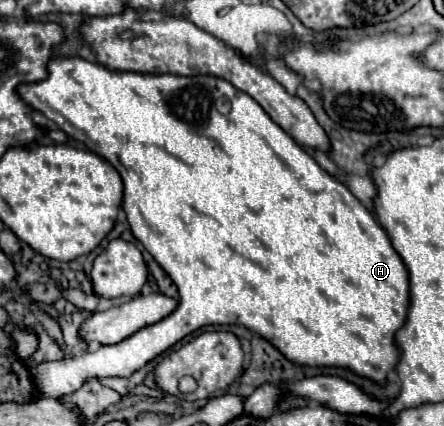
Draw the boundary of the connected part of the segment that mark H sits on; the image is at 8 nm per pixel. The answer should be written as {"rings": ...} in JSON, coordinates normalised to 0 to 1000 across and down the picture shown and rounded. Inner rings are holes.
{"rings":[[[113,134],[108,153],[108,181],[77,195],[45,195],[41,223],[45,232],[68,246],[77,261],[104,270],[113,284],[122,284],[158,326],[176,331],[180,340],[194,340],[207,359],[239,373],[275,415],[279,425],[279,462],[275,462],[275,491],[288,509],[297,552],[333,585],[333,594],[351,608],[351,617],[387,650],[387,660],[401,674],[405,711],[396,730],[387,730],[369,754],[356,754],[347,763],[333,763],[302,786],[284,791],[270,805],[257,810],[230,810],[221,824],[198,824],[176,838],[149,838],[140,847],[117,852],[90,852],[81,866],[72,866],[77,899],[86,908],[86,932],[135,932],[171,918],[185,908],[194,890],[207,885],[293,885],[302,871],[324,862],[333,847],[342,847],[351,833],[369,829],[378,815],[387,815],[396,800],[414,796],[419,786],[437,782],[441,772],[459,763],[550,763],[590,791],[599,791],[617,815],[626,815],[644,843],[671,857],[698,857],[698,862],[784,862],[802,871],[815,885],[833,885],[851,899],[869,894],[869,876],[892,857],[896,847],[896,819],[887,810],[887,782],[910,763],[914,730],[919,730],[919,636],[901,599],[887,589],[869,542],[847,523],[842,505],[784,448],[779,434],[770,434],[757,415],[734,406],[694,359],[631,298],[622,293],[604,265],[559,223],[545,218],[509,185],[482,181],[482,176],[387,176],[387,171],[302,171],[302,167],[252,167],[225,148],[207,148],[185,134]],[[505,228],[518,237],[514,270],[500,270],[486,256],[486,237]]]}

